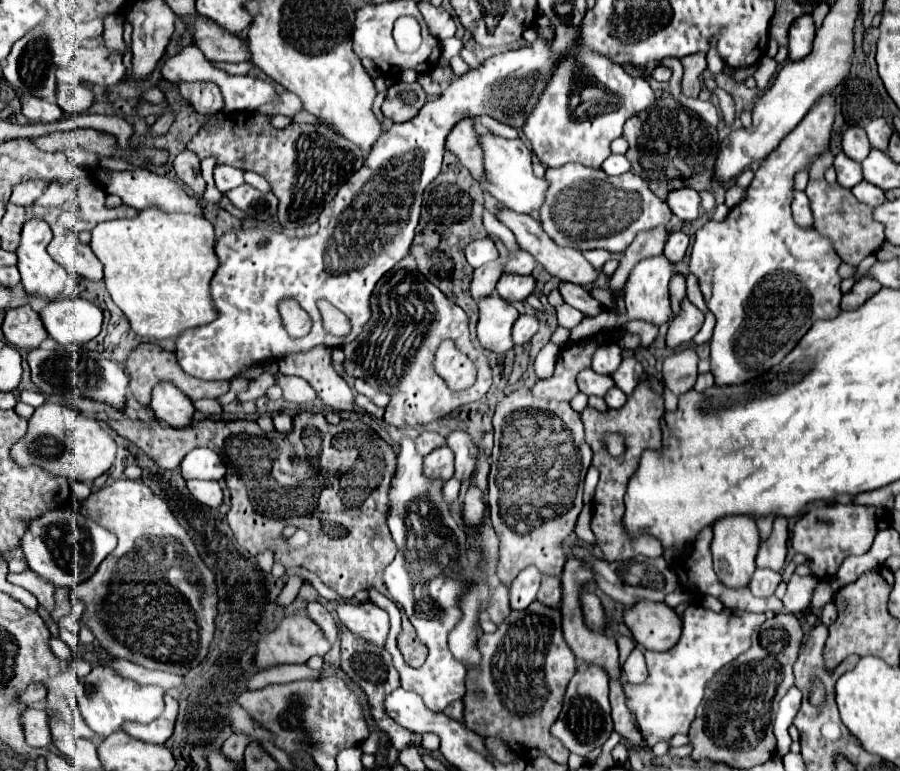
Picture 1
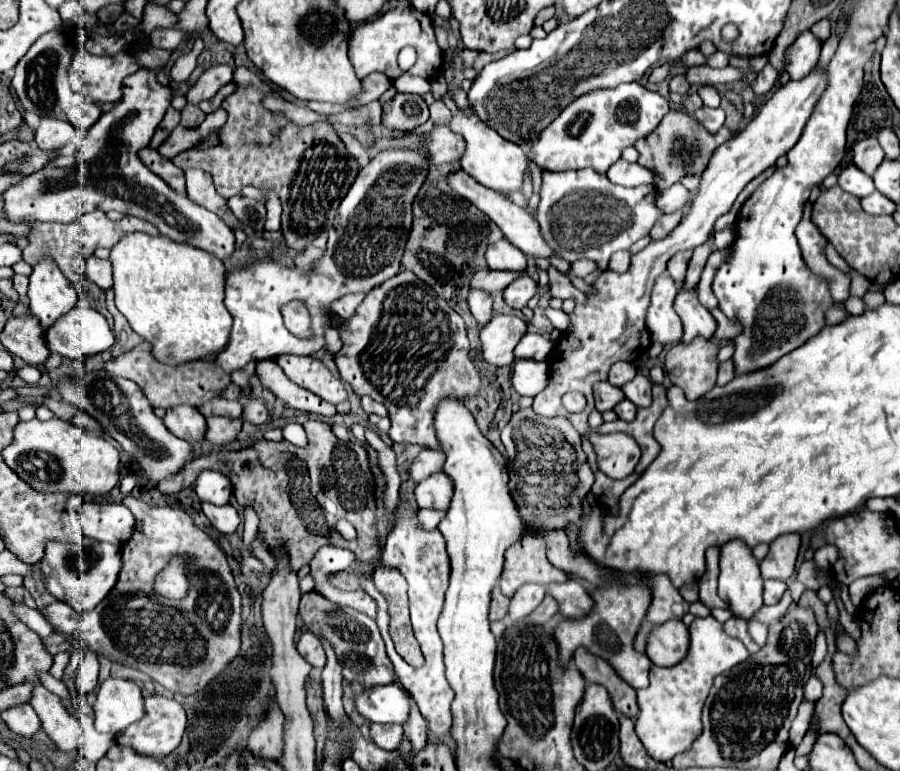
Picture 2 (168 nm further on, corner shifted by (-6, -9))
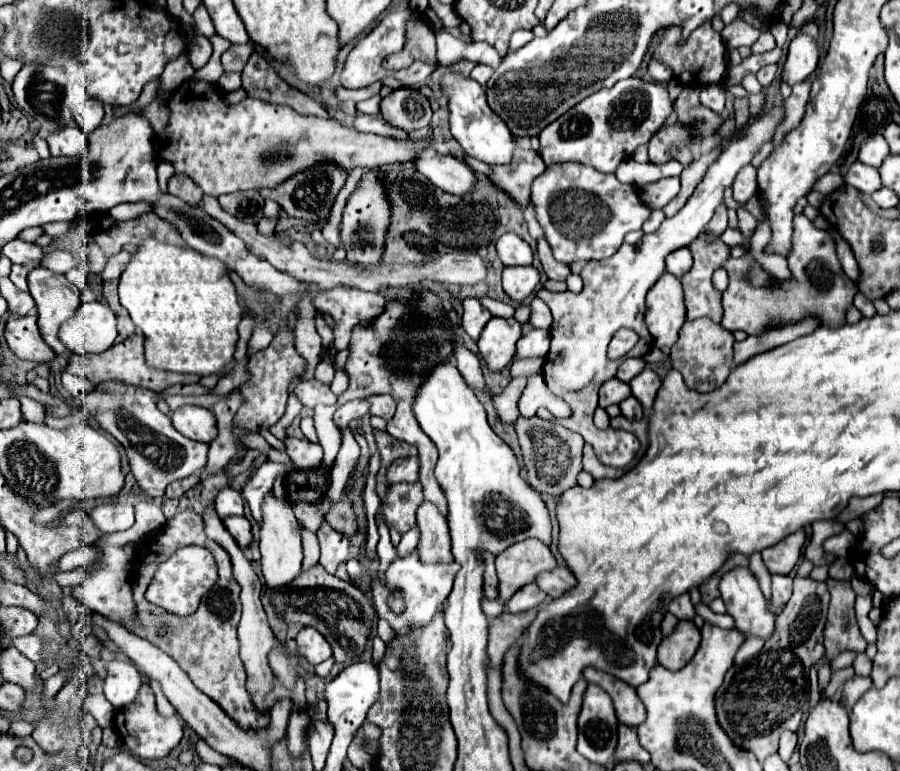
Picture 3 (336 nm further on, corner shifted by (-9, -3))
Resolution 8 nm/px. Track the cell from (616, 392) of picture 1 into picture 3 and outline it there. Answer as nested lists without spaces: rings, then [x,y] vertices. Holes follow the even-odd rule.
[[[627,397],[625,401],[621,401],[619,403],[619,407],[621,407],[621,413],[627,417],[627,419],[643,419],[643,407],[641,407],[641,403],[635,399],[635,397]]]

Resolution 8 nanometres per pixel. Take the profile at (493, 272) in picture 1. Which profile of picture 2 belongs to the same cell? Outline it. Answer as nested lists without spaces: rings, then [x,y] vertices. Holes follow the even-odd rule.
[[[470,291],[470,295],[468,295],[468,309],[470,309],[472,317],[476,319],[478,327],[484,327],[492,319],[492,315],[494,315],[494,311],[492,311],[492,297],[488,293],[484,293],[484,291]]]

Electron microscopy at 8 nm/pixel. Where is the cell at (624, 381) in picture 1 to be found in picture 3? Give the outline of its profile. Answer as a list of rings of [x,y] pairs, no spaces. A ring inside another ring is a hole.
[[[643,369],[637,377],[631,379],[631,391],[635,395],[635,399],[645,407],[645,411],[649,413],[653,407],[653,401],[657,397],[657,391],[661,387],[661,379],[657,377],[657,373],[653,369]]]

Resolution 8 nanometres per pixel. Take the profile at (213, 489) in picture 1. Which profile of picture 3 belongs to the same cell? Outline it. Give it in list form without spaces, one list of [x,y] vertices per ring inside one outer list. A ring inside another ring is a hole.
[[[225,517],[223,525],[233,535],[237,545],[243,549],[251,543],[251,523],[245,517]]]

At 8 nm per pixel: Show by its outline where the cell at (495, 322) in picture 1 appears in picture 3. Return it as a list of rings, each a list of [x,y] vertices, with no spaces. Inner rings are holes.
[[[493,317],[485,325],[477,345],[479,345],[479,353],[487,361],[489,369],[499,371],[513,361],[515,343],[519,337],[521,337],[521,323],[515,317],[511,317],[511,319]]]

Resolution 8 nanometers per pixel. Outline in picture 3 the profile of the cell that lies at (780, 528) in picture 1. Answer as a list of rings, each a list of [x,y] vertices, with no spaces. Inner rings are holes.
[[[799,529],[791,533],[791,537],[785,537],[773,547],[767,547],[761,551],[763,563],[767,565],[769,573],[779,573],[779,575],[789,575],[801,555],[801,547],[805,543],[805,531]]]

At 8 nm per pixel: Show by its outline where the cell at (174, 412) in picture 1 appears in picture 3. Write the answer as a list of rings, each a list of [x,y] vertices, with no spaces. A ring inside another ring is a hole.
[[[183,405],[177,411],[173,411],[171,421],[179,433],[193,441],[211,443],[217,437],[217,425],[215,415],[199,405]]]

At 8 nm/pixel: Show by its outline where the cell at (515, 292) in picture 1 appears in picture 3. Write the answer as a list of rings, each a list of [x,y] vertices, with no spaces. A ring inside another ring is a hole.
[[[533,265],[527,267],[505,267],[503,269],[503,289],[515,301],[525,301],[539,283],[539,271]]]

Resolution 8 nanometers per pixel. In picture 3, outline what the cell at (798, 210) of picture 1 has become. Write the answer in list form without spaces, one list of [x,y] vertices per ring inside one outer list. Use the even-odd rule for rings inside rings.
[[[805,215],[795,217],[793,231],[793,251],[789,255],[789,269],[795,281],[779,283],[773,289],[755,289],[747,283],[747,269],[751,255],[745,253],[741,259],[733,261],[729,267],[729,287],[723,293],[723,321],[721,325],[729,331],[745,331],[747,335],[759,335],[769,329],[769,325],[779,325],[781,321],[795,323],[807,315],[817,315],[823,325],[841,325],[845,321],[845,311],[853,303],[857,285],[843,273],[841,263],[835,253],[835,243],[823,229],[817,229]]]

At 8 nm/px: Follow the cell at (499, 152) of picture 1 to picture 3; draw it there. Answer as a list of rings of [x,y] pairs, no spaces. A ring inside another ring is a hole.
[[[447,73],[443,77],[443,93],[449,97],[449,127],[457,143],[463,147],[465,155],[479,159],[487,165],[509,165],[515,153],[515,137],[507,129],[507,125],[489,109],[483,87],[457,73]]]

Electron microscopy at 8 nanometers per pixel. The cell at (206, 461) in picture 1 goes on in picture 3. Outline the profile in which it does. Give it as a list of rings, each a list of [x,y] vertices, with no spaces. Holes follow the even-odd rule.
[[[223,485],[217,493],[215,493],[215,509],[219,517],[227,517],[227,515],[243,515],[243,497],[241,493],[237,493],[233,487]]]

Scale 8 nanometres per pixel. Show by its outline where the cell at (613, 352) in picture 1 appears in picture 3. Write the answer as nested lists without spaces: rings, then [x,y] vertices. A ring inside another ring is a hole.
[[[625,359],[619,369],[617,369],[617,379],[629,383],[635,375],[639,375],[645,369],[645,361],[643,359]]]

